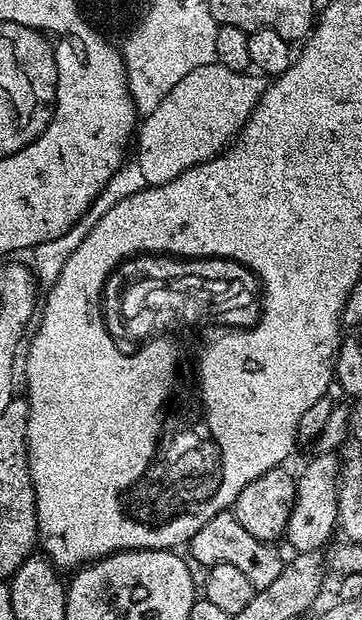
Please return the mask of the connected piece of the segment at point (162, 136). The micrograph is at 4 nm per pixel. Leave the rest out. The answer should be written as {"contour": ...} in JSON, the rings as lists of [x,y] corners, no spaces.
{"contour":[[[217,61],[185,73],[165,93],[161,105],[153,113],[142,116],[138,124],[137,162],[145,183],[153,187],[168,183],[182,171],[218,155],[248,126],[253,109],[268,86],[268,80],[258,73],[234,71]]]}

